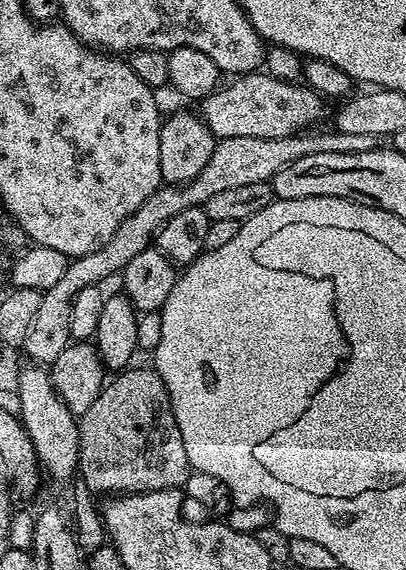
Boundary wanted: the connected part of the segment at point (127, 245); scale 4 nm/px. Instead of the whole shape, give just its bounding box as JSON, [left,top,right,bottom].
[23,130,379,368]

